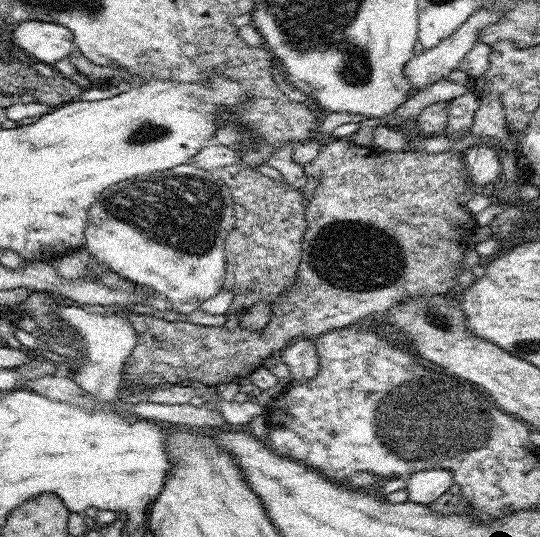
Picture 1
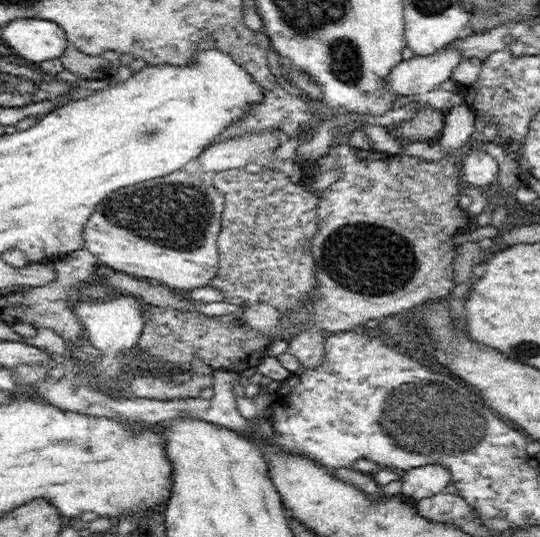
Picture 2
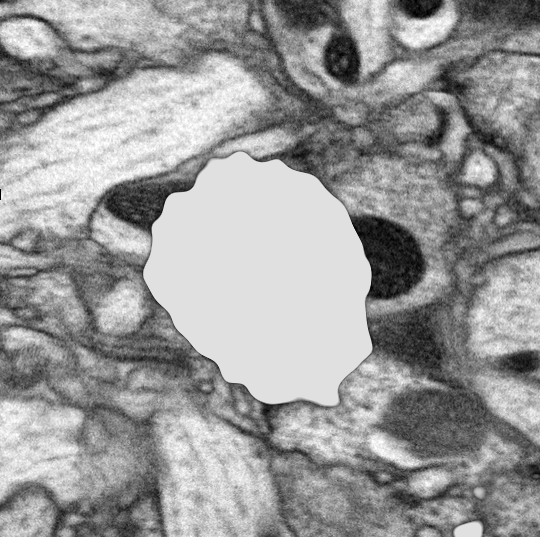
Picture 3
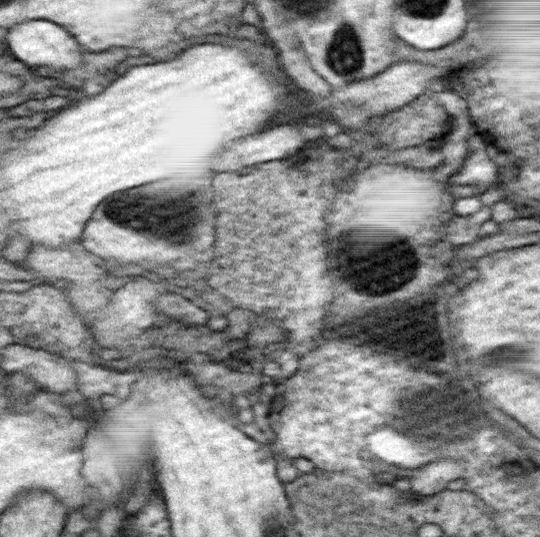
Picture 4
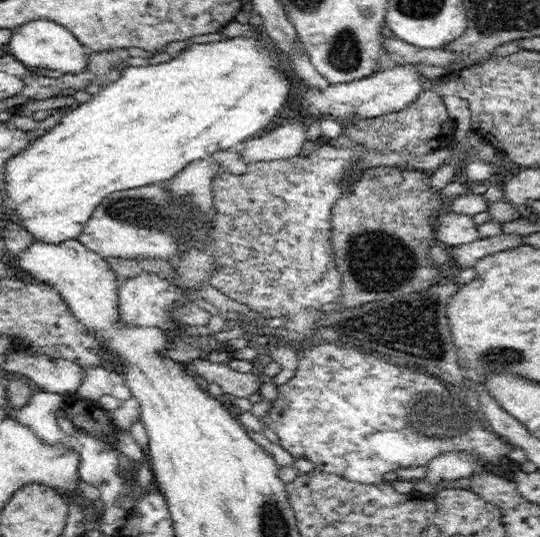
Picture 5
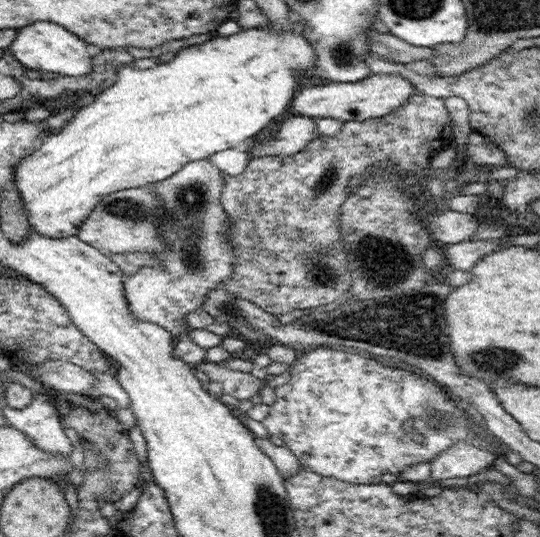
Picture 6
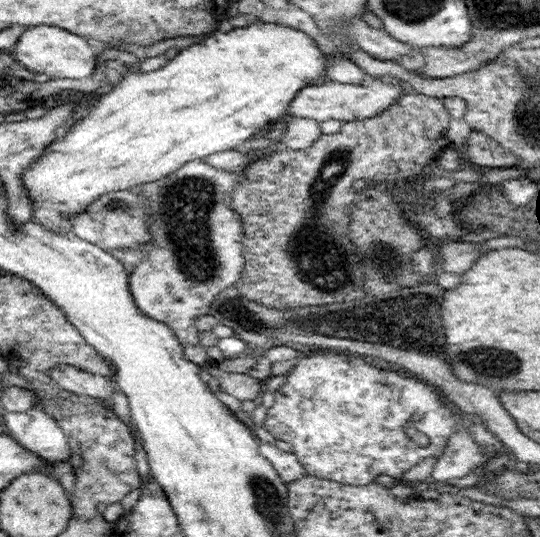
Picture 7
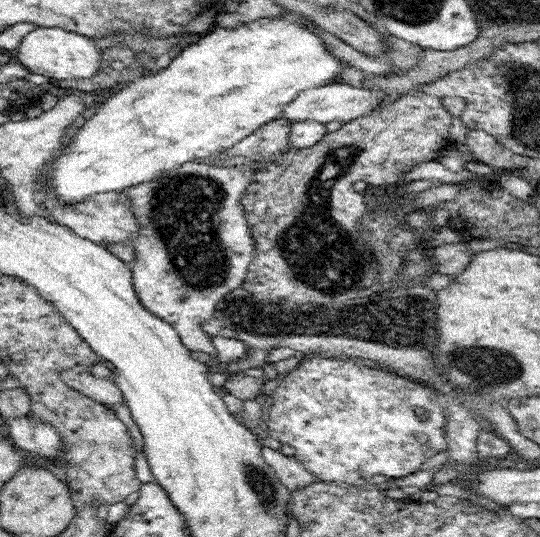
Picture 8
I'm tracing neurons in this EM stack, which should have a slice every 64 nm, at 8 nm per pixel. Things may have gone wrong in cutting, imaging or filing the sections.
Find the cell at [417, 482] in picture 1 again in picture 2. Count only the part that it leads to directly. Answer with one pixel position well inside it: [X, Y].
[422, 482]

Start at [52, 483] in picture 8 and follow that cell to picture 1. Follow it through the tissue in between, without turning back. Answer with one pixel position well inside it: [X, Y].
[42, 526]

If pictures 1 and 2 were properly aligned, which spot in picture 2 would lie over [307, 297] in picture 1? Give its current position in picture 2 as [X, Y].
[317, 297]

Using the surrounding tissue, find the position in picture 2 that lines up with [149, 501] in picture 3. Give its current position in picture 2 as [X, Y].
[156, 508]

